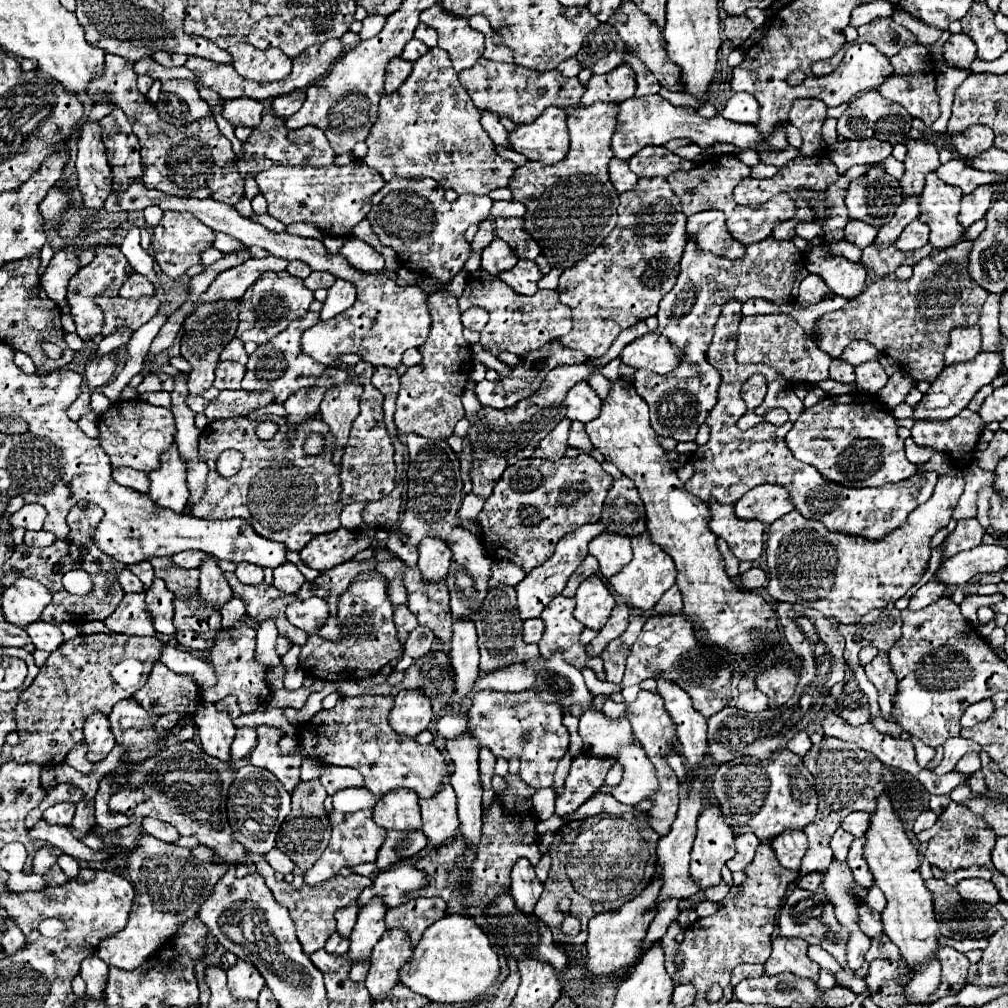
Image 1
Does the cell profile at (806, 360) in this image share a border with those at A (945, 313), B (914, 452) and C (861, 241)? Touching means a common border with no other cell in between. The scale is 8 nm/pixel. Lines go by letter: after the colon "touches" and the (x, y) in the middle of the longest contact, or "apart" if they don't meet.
A: touches (825, 352)
B: apart
C: apart

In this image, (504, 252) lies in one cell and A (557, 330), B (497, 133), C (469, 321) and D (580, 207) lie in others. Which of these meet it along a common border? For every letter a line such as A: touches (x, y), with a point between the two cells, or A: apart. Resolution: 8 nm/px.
A: touches (488, 272)
B: apart
C: apart
D: apart

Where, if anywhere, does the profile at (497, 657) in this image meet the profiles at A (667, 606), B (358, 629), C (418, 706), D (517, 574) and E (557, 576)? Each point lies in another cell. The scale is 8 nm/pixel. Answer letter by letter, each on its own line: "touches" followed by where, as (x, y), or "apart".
A: apart
B: apart
C: apart
D: touches (503, 586)
E: touches (516, 606)

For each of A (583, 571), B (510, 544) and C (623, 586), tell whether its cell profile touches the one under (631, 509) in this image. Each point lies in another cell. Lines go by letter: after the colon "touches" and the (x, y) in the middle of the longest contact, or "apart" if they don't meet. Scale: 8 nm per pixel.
A: apart
B: touches (604, 500)
C: touches (639, 534)

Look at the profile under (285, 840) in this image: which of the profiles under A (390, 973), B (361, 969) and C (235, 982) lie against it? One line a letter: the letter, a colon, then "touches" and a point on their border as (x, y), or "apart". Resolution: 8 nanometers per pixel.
A: apart
B: apart
C: apart

